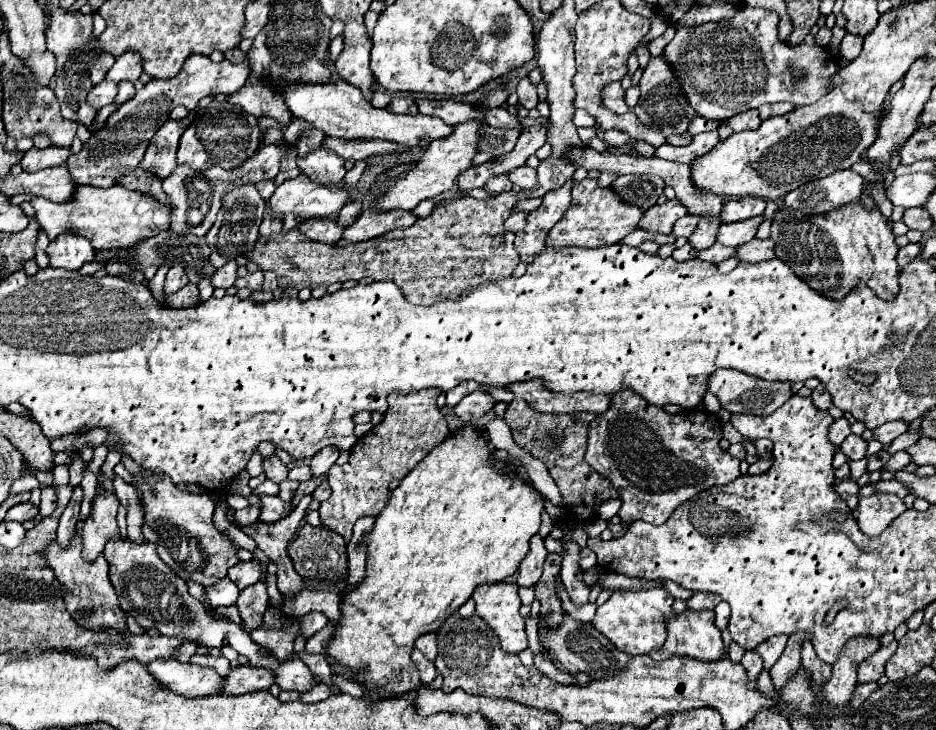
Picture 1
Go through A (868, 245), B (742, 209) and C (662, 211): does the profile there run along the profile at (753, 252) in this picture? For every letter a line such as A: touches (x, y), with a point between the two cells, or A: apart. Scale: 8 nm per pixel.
A: touches (773, 246)
B: apart
C: apart

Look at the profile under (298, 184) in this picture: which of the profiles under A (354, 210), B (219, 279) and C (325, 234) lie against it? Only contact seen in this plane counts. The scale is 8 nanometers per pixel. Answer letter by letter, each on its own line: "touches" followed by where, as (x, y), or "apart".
A: touches (342, 207)
B: apart
C: touches (316, 217)

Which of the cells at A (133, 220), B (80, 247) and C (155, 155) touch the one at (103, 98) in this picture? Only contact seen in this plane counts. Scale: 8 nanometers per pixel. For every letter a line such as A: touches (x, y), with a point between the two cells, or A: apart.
A: apart
B: apart
C: apart

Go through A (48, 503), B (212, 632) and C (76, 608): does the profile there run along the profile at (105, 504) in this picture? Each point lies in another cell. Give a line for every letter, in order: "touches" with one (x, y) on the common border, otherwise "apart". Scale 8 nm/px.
A: apart
B: touches (107, 542)
C: touches (81, 552)

